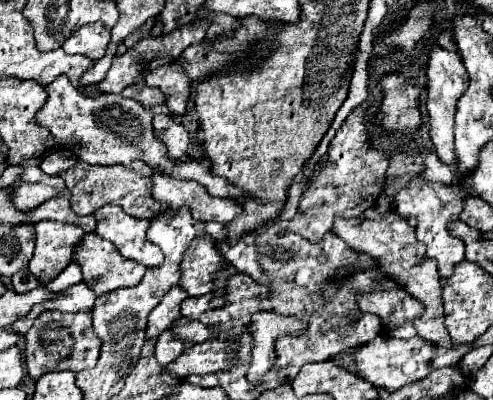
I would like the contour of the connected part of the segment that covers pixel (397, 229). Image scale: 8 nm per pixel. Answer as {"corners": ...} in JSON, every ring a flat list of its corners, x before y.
{"corners":[[368,208,358,218,336,218,332,232,342,238,352,250,364,252,372,256,380,270,390,276,396,284,400,284,410,296,424,304,424,312,414,320,416,332,420,338,436,344,436,346,452,346,448,330,444,328,444,310,442,310,442,284,436,270,436,262,426,256,424,244,416,240,416,230,396,212,380,214,374,208]]}

